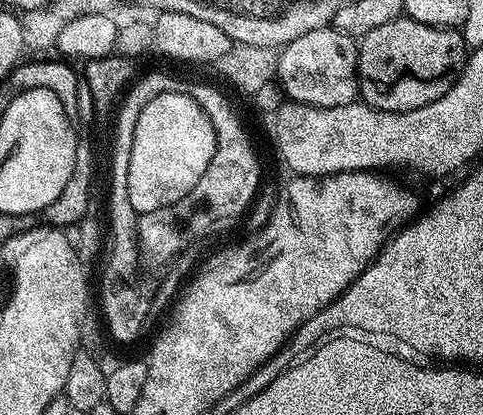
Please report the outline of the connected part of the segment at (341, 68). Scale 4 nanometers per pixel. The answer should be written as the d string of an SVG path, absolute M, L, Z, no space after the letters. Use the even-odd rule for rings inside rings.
M332 25L319 28L315 32L307 32L307 36L299 36L299 40L291 40L285 46L280 47L278 54L281 55L277 58L275 78L284 91L284 97L315 108L339 108L358 101L357 48L358 43L355 39L333 29Z

